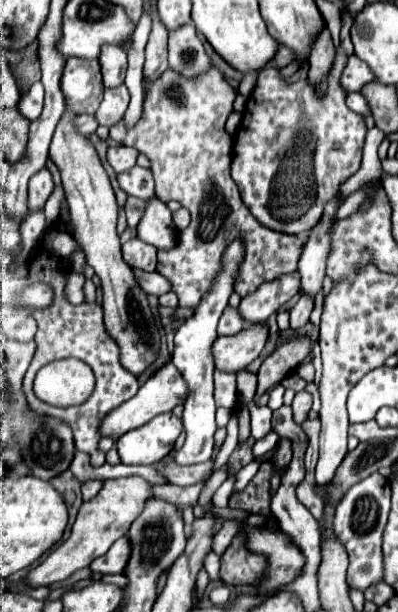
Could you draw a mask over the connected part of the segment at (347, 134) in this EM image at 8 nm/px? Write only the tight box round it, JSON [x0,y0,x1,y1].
[232,55,366,235]

